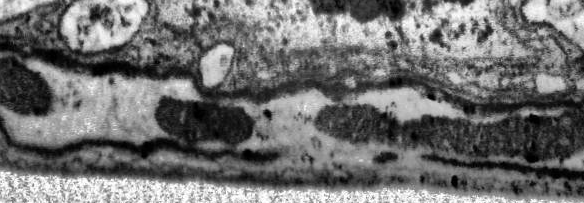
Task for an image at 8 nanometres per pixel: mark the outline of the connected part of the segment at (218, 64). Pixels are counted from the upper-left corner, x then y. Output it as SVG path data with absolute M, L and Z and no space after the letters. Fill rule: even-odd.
M215 43L213 47L209 47L201 57L199 57L199 77L201 77L201 85L205 89L215 89L219 87L233 63L235 57L235 49L229 43Z

